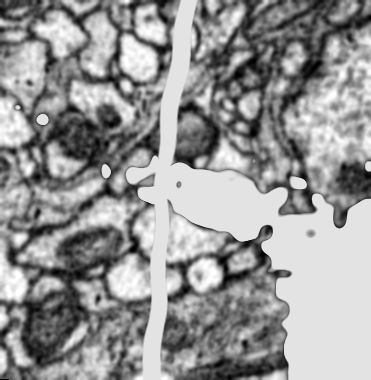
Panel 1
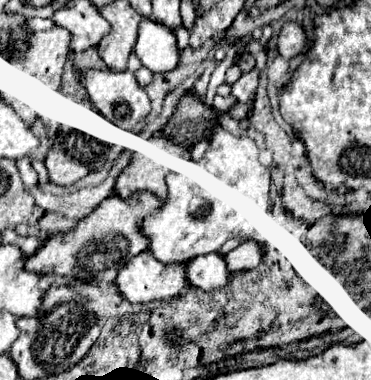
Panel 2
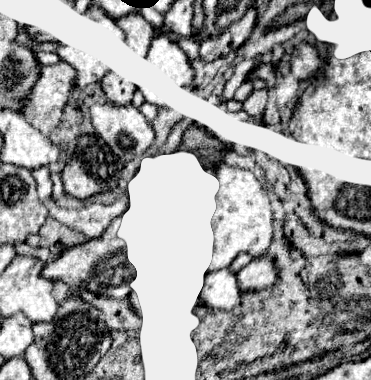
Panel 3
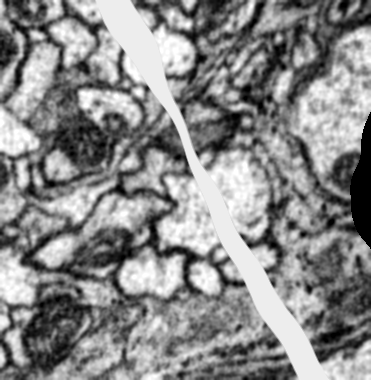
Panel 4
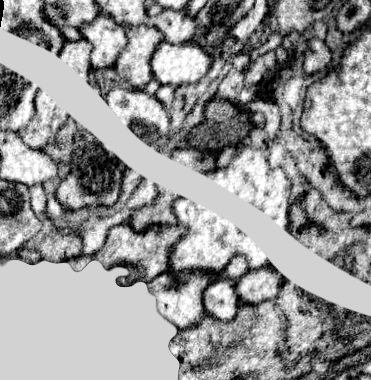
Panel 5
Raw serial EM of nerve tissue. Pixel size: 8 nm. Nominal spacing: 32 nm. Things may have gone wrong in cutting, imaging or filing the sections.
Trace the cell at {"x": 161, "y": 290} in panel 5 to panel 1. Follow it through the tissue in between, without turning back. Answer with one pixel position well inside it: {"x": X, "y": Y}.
{"x": 129, "y": 278}

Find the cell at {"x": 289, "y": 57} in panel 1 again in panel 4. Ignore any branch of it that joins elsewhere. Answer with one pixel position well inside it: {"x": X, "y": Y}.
{"x": 306, "y": 51}

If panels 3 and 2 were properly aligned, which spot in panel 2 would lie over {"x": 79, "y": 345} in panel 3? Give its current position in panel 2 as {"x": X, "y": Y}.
{"x": 68, "y": 338}

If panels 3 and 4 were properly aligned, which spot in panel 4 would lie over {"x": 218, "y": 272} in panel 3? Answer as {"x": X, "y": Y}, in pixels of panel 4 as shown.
{"x": 198, "y": 261}

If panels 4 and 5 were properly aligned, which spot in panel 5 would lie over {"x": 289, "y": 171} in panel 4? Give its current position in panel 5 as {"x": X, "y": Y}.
{"x": 305, "y": 167}

